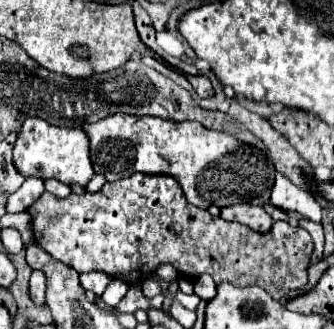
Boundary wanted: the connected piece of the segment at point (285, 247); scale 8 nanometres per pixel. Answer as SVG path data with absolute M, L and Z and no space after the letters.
M132 175L118 183L106 183L96 193L72 193L66 199L44 193L28 207L28 213L32 215L34 241L54 259L74 267L78 273L102 271L128 285L140 285L160 263L170 263L190 279L208 273L216 283L228 281L234 287L258 285L276 301L280 301L288 291L302 289L308 283L308 265L314 251L308 231L302 227L290 227L290 231L286 231L282 225L274 225L268 233L258 233L246 225L228 223L208 211L190 207L182 195L182 187L178 187L178 183L174 183L168 175Z

